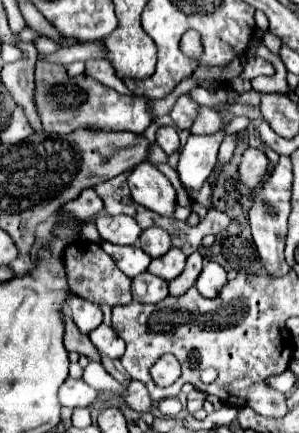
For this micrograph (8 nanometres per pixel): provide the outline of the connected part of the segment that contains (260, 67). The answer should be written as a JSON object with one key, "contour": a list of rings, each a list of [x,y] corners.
{"contour":[[[252,58],[252,60],[246,62],[246,66],[244,66],[240,78],[252,80],[256,78],[256,76],[260,76],[260,74],[264,74],[264,76],[274,74],[274,66],[272,66],[270,62],[266,62],[264,58]]]}

